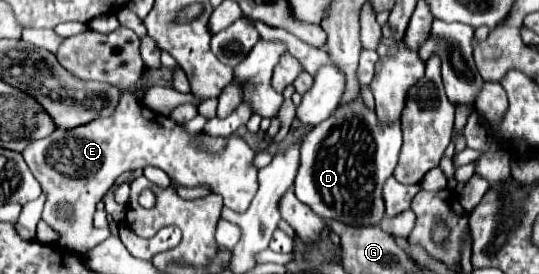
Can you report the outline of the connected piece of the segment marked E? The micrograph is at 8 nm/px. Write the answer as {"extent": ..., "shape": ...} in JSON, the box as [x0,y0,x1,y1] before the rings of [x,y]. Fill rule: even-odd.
{"extent":[23,93,257,255],"shape":[[[125,93],[111,117],[91,121],[75,129],[57,129],[45,139],[31,141],[23,151],[33,177],[47,191],[43,221],[61,233],[61,247],[85,255],[111,235],[109,228],[93,227],[95,205],[109,191],[113,181],[127,169],[155,165],[163,169],[177,187],[209,187],[223,197],[231,211],[247,211],[257,193],[257,167],[253,165],[255,151],[239,135],[229,135],[227,145],[219,153],[203,151],[195,145],[197,133],[177,125],[171,117],[151,111],[137,97]]]}

